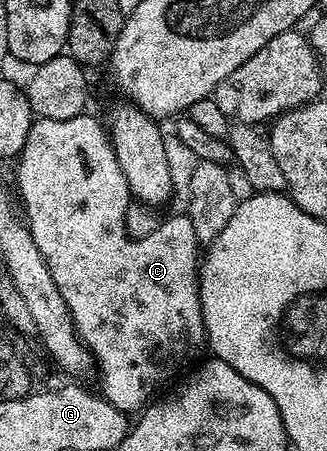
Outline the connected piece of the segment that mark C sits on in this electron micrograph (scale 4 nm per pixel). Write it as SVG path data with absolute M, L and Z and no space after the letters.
M83 114L76 118L44 118L43 120L35 119L33 126L28 130L28 142L24 142L24 150L22 155L17 157L16 165L18 164L18 192L16 188L16 196L20 201L21 207L24 209L24 223L29 228L32 234L32 242L36 242L36 250L40 250L40 254L44 258L44 262L48 266L49 272L52 274L52 282L56 282L56 290L60 290L60 298L64 298L64 302L68 306L68 314L72 318L74 328L78 332L78 337L82 340L83 344L90 349L90 355L94 357L94 363L96 365L96 373L102 379L102 389L100 389L100 395L103 400L106 400L112 406L116 406L120 411L127 414L137 413L139 410L146 408L151 403L153 392L157 390L161 384L166 384L173 378L177 372L185 373L187 369L191 367L190 363L201 354L202 348L207 347L206 342L206 327L204 326L204 318L202 317L202 311L200 310L200 290L198 289L198 269L200 267L200 242L196 238L196 230L192 230L192 222L189 215L182 214L174 220L174 224L163 223L159 231L148 235L148 238L140 238L139 240L133 240L125 232L125 211L128 210L128 206L132 201L130 191L128 190L128 178L124 178L124 170L120 170L120 162L116 162L116 154L114 153L114 146L110 142L107 129L97 120L96 117L90 116L91 114Z

